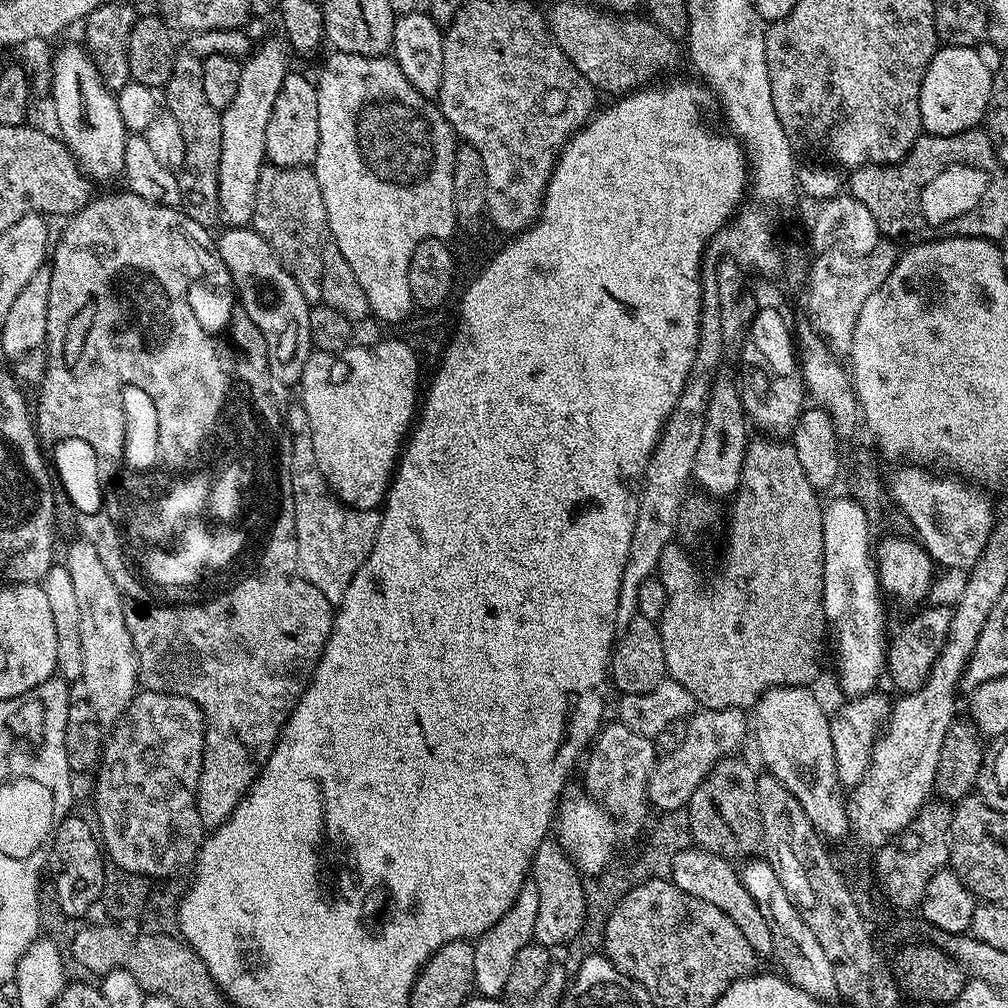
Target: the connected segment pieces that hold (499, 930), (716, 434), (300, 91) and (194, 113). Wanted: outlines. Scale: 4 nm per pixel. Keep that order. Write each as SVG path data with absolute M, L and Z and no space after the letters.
M525 882L514 902L490 930L486 930L474 940L474 978L472 983L475 991L481 996L500 998L504 995L506 977L510 974L510 965L518 955L522 946L533 943L534 918L538 918L538 886Z
M724 378L717 379L712 386L710 402L706 406L702 443L698 445L698 454L694 458L692 467L692 480L700 483L704 488L709 488L704 490L711 493L713 497L731 497L739 486L742 462L750 439L748 428L750 429L750 424L746 419L744 404L740 401L739 387Z
M296 70L289 71L282 82L282 90L278 90L278 99L274 102L274 110L270 118L270 126L266 130L266 160L273 168L307 168L315 161L318 150L318 94L315 83L311 79L299 76Z
M187 50L181 51L174 62L173 73L170 74L168 84L162 88L162 100L166 103L167 111L178 118L178 126L182 129L182 138L186 142L186 158L183 168L179 169L180 178L180 211L184 212L194 222L204 228L215 229L215 224L221 223L220 203L218 202L218 162L222 162L222 122L220 121L221 109L210 106L206 99L206 89L202 86L203 59Z

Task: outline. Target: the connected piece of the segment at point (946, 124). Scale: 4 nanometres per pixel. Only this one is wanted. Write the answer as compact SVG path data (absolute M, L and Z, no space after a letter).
M937 47L920 91L920 122L929 136L953 136L973 131L983 121L990 102L993 69L976 48Z

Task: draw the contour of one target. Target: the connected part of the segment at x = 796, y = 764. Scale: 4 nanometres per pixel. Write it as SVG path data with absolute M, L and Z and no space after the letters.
M786 686L766 690L760 695L760 701L754 705L750 716L750 732L756 735L756 748L760 751L760 760L765 764L767 775L778 778L778 782L798 800L806 812L806 817L817 829L821 837L836 840L843 832L849 831L846 792L838 778L834 762L834 742L830 742L830 716L820 705L818 697L811 687Z

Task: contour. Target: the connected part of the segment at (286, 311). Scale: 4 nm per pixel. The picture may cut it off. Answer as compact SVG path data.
M228 226L218 236L216 249L232 276L235 295L250 314L262 334L268 351L268 369L277 385L299 385L306 362L314 355L310 334L310 301L302 294L298 282L288 271L285 261L272 249L270 242L251 226Z

